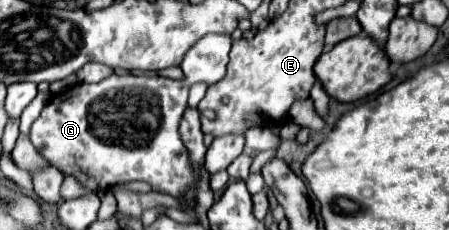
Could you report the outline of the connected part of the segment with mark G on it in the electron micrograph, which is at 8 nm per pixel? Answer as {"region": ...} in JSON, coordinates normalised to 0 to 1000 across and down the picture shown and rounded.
{"region":[[[459,152],[445,170],[410,248],[405,309],[410,335],[401,352],[365,343],[352,326],[298,335],[298,326],[245,326],[223,361],[174,361],[143,404],[120,413],[89,509],[71,535],[67,613],[71,630],[143,761],[169,770],[187,813],[205,830],[232,830],[263,796],[285,787],[325,787],[343,813],[343,830],[374,839],[383,857],[405,848],[423,804],[423,709],[419,657],[401,596],[401,517],[419,465],[419,404],[432,361],[477,370],[503,326],[508,230],[517,204],[512,152]]]}

